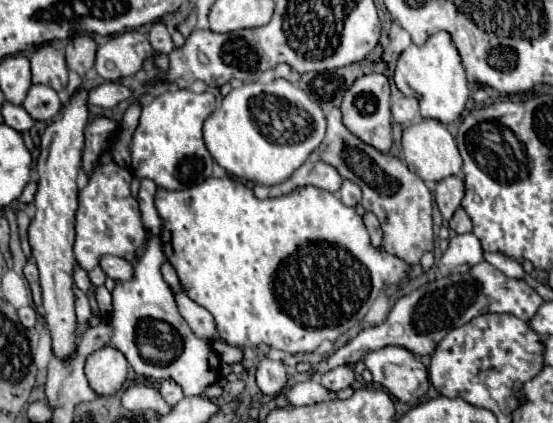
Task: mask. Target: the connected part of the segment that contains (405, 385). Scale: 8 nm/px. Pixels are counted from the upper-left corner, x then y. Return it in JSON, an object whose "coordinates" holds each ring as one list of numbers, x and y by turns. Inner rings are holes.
{"coordinates":[[385,346,385,348,379,348,379,350,369,352,363,362,371,370,373,382,375,384,381,384,383,388,387,388,401,402,413,402,413,400,421,398,429,390,427,368,407,348,401,348,401,346]]}

